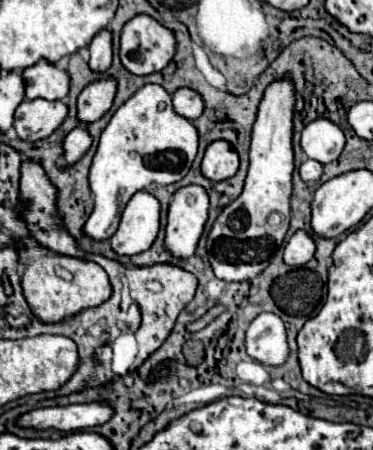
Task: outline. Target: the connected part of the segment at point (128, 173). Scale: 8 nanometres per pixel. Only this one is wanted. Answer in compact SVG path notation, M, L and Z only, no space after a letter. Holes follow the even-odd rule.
M161 85L141 87L129 101L125 101L115 111L109 125L101 133L101 139L99 139L99 145L97 145L97 151L95 151L95 157L93 157L93 163L89 169L89 185L91 185L91 193L95 199L95 209L89 215L87 223L83 225L83 233L95 241L111 239L113 233L117 231L117 225L121 221L121 213L123 213L127 201L137 191L143 191L151 181L161 183L161 185L169 185L169 183L181 181L187 175L187 171L195 159L195 153L197 153L197 141L199 141L197 129L193 127L191 121L181 119L173 111L171 95ZM135 153L141 155L143 163L135 163Z

